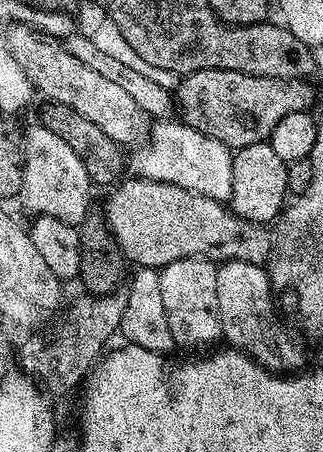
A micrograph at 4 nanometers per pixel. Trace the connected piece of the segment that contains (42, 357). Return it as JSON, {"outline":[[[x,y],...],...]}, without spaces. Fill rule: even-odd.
{"outline":[[[126,293],[81,296],[72,304],[69,314],[50,346],[45,346],[44,340],[39,337],[41,335],[29,334],[17,348],[17,362],[21,364],[20,369],[34,379],[43,378],[44,386],[57,396],[63,396],[75,388],[77,390],[82,385],[83,379],[102,355],[103,346],[122,327],[127,303]]]}

